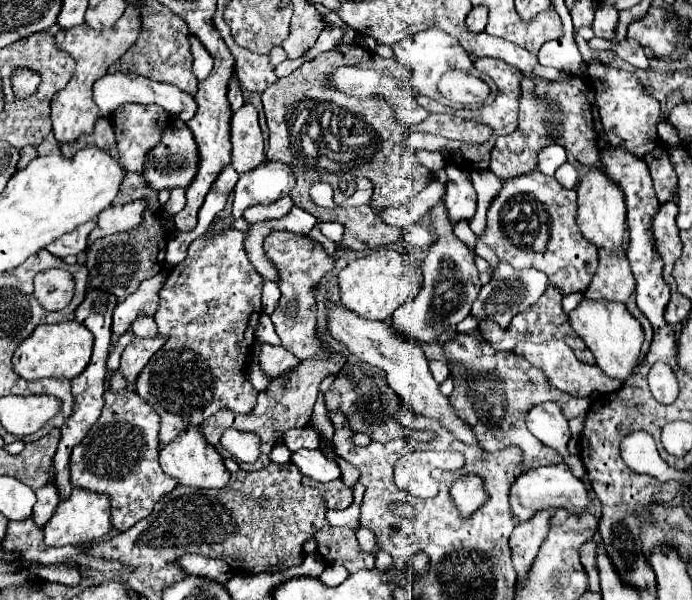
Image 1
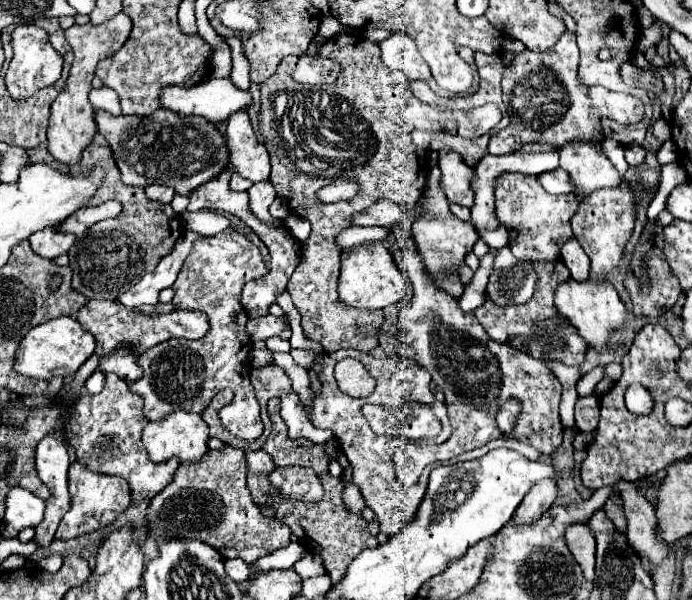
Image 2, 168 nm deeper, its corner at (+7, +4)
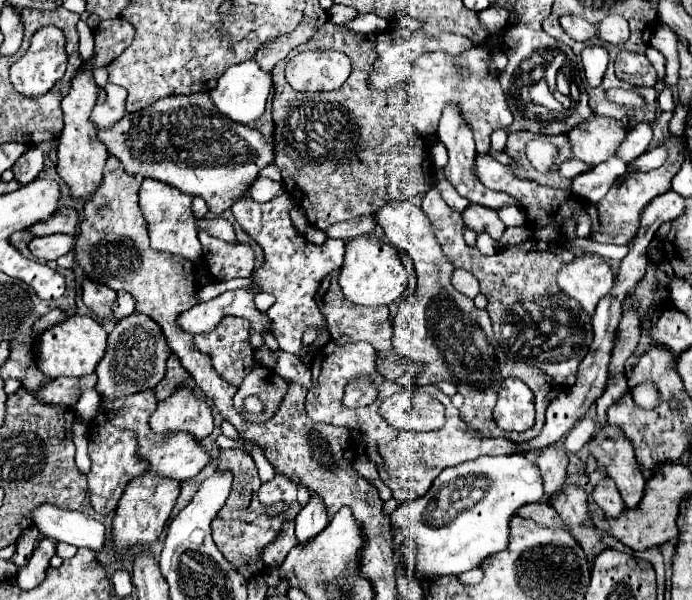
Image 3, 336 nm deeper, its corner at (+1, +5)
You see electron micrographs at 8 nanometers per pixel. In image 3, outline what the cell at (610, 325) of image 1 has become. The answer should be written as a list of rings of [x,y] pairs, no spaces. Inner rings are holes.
[[[582,256],[558,272],[558,286],[592,316],[600,298],[612,290],[614,272],[600,256]]]

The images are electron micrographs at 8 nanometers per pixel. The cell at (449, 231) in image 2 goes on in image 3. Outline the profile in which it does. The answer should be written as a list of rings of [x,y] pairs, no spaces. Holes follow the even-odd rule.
[[[470,204],[464,214],[462,214],[462,220],[464,220],[464,226],[474,230],[476,234],[482,234],[482,232],[488,232],[490,236],[498,236],[496,232],[496,226],[504,226],[502,220],[498,218],[496,210],[492,208],[484,208],[484,206],[478,206],[478,204]]]

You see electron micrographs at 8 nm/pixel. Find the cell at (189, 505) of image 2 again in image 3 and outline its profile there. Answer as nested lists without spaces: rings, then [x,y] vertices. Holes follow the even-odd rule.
[[[240,448],[220,450],[216,462],[218,462],[216,470],[228,470],[232,472],[232,478],[234,478],[232,492],[224,508],[216,514],[216,518],[252,522],[262,513],[273,516],[288,509],[287,505],[282,502],[277,502],[273,506],[260,504],[258,500],[260,480],[258,480],[256,464],[252,456],[248,456],[244,450]]]

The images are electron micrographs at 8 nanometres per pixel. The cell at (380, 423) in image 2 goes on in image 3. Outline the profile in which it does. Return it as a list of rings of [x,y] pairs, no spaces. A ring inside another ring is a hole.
[[[400,390],[386,398],[380,406],[380,416],[396,430],[432,432],[444,428],[444,406],[430,394],[420,390]]]

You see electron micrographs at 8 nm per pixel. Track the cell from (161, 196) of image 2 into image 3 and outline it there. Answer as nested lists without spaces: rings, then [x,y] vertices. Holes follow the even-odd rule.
[[[146,178],[142,182],[140,188],[140,210],[148,222],[148,230],[150,230],[150,242],[156,250],[166,250],[172,254],[180,254],[186,256],[188,260],[196,262],[202,254],[202,246],[198,242],[198,232],[194,226],[194,216],[190,210],[192,204],[192,196],[184,194],[160,180],[152,180]]]

